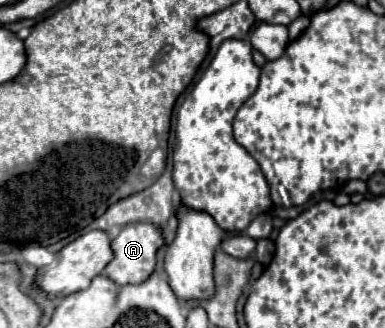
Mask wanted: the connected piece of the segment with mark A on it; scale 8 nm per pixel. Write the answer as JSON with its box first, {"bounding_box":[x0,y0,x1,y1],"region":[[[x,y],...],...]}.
{"bounding_box":[105,221,163,285],"region":[[[135,221],[127,223],[121,233],[111,241],[111,251],[113,251],[113,261],[105,267],[105,275],[115,283],[115,285],[137,285],[143,283],[155,269],[155,257],[157,249],[163,245],[161,231],[147,221]]]}

